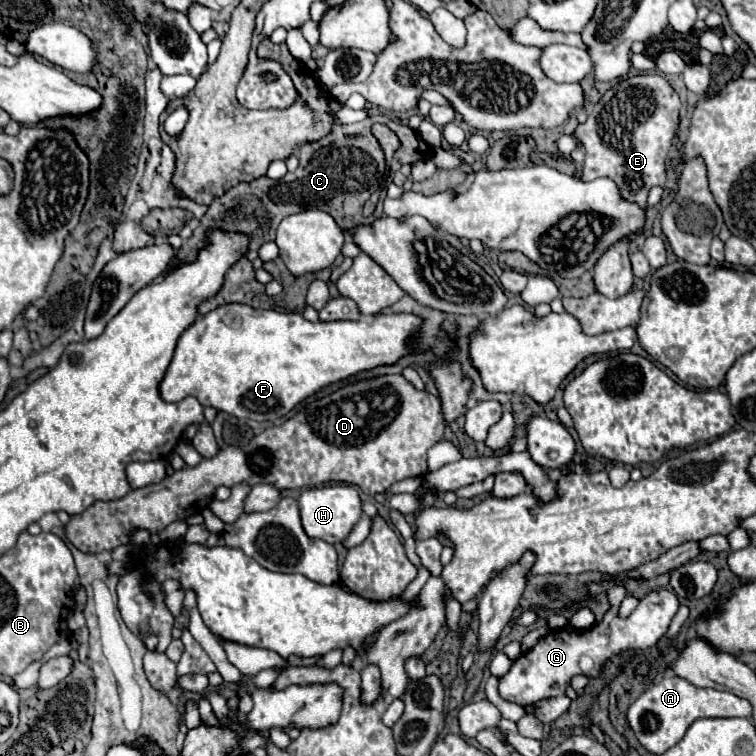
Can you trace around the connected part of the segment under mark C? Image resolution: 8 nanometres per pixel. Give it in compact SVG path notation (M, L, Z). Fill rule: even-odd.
M381 114L369 116L363 122L355 122L355 124L337 124L321 140L307 142L297 150L299 168L295 172L287 172L281 180L271 180L267 176L261 176L253 182L237 184L229 192L225 192L221 198L213 200L209 204L207 214L201 218L201 224L193 232L193 236L185 240L179 252L175 254L167 272L175 270L181 264L195 262L197 254L207 246L209 230L241 232L249 236L247 250L259 250L263 242L275 240L277 224L285 216L297 214L303 210L323 210L331 214L343 230L355 228L359 224L367 224L367 218L363 216L363 204L381 186L385 178L385 156L377 138L371 132L371 126L375 122L389 126L397 136L405 136L405 148L415 148L415 158L421 158L421 160L433 158L433 148L421 140L419 132L403 126L397 120L393 122ZM229 208L235 208L233 216L225 216Z

